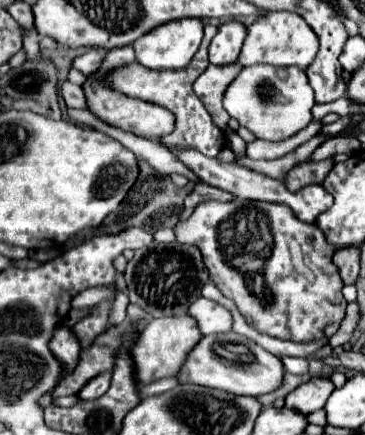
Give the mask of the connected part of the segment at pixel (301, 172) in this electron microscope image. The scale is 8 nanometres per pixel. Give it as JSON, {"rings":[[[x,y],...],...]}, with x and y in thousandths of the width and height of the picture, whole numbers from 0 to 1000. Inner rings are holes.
{"rings":[[[899,361],[888,370],[833,370],[795,389],[795,398],[784,407],[784,430],[805,444],[838,425],[882,421],[893,411],[893,402],[904,398],[910,379],[915,379],[910,361]]]}

